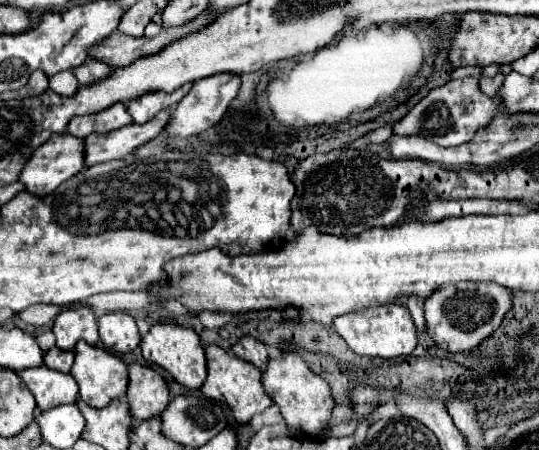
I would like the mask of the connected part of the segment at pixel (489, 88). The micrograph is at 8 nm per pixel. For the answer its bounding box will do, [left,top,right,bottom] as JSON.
[479,73,504,98]

